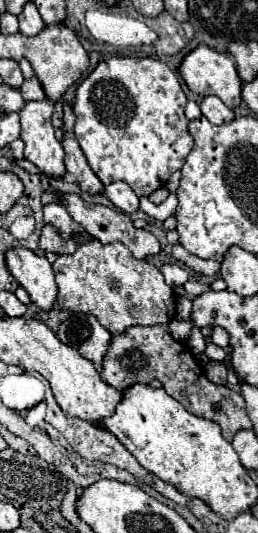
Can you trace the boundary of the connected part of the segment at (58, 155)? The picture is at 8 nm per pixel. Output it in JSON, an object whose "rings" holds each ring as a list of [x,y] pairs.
{"rings":[[[29,101],[21,111],[21,139],[25,141],[25,159],[29,159],[43,175],[63,179],[67,173],[63,147],[55,137],[51,115],[51,101]]]}

